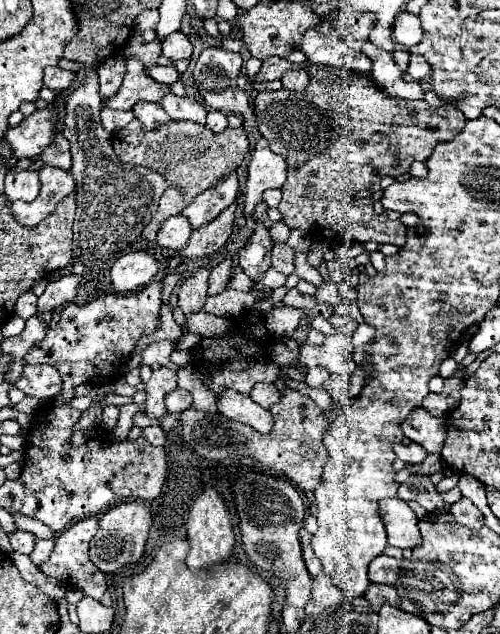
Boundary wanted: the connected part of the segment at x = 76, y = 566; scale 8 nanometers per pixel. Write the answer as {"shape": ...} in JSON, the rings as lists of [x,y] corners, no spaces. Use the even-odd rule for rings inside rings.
{"shape":[[[88,517],[82,519],[70,527],[66,527],[58,537],[56,537],[56,545],[52,555],[48,557],[48,561],[40,563],[38,569],[62,583],[68,583],[68,587],[76,587],[80,589],[86,597],[92,597],[96,601],[102,599],[104,591],[106,591],[106,577],[102,571],[98,571],[98,567],[90,561],[88,557],[88,543],[94,537],[94,531],[98,531],[98,519],[96,517]]]}

